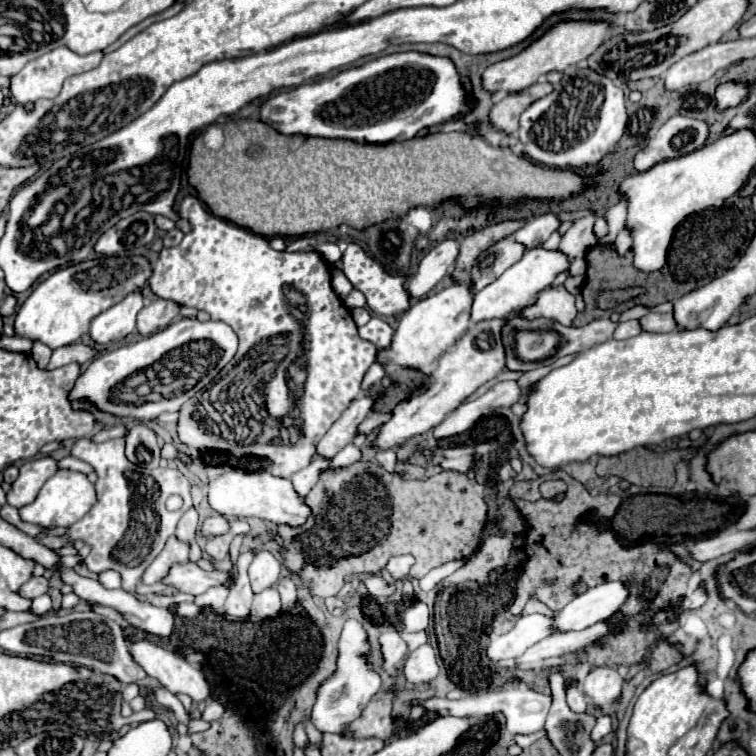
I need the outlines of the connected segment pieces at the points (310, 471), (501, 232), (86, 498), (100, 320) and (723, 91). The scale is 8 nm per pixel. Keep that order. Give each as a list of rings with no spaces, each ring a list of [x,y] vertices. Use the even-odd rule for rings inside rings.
[[[313,459],[311,465],[307,465],[305,469],[301,469],[299,473],[295,473],[291,477],[291,483],[293,483],[293,487],[295,487],[295,491],[297,491],[299,497],[305,497],[311,491],[311,487],[321,477],[321,469],[327,467],[327,465],[329,465],[329,459]]]
[[[503,221],[503,223],[497,223],[497,225],[489,225],[489,227],[483,227],[471,235],[467,235],[463,241],[461,241],[461,247],[459,247],[459,255],[455,259],[455,267],[451,271],[451,281],[455,283],[467,283],[469,281],[469,273],[471,273],[471,267],[475,265],[479,253],[483,253],[485,249],[489,249],[491,245],[495,245],[497,241],[513,235],[525,221]]]
[[[57,471],[39,491],[37,499],[19,509],[19,517],[25,523],[33,523],[39,527],[69,527],[71,523],[83,519],[83,515],[95,503],[95,487],[83,473],[75,471]]]
[[[139,291],[129,293],[123,301],[115,303],[107,311],[93,317],[89,325],[89,335],[95,343],[107,345],[111,341],[121,341],[135,329],[135,317],[143,307],[143,297]]]
[[[723,83],[717,87],[717,103],[719,103],[719,109],[729,109],[729,107],[735,107],[739,105],[739,101],[749,93],[749,87],[745,85],[737,85],[737,83]]]

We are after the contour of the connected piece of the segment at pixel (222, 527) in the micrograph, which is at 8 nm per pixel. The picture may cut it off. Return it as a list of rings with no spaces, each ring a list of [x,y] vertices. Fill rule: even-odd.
[[[213,515],[213,517],[207,517],[203,523],[201,523],[201,529],[199,529],[199,537],[209,537],[209,535],[223,535],[229,531],[229,521],[221,515]]]

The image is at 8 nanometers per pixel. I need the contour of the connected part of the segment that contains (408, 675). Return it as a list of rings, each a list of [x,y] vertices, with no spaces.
[[[421,645],[411,653],[411,657],[405,663],[405,679],[413,685],[429,683],[439,673],[437,655],[429,645]]]

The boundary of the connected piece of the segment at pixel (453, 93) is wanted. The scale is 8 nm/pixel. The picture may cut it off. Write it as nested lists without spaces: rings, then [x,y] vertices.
[[[393,53],[373,59],[361,67],[339,71],[331,79],[317,83],[305,83],[283,93],[277,93],[263,101],[259,109],[259,121],[265,121],[283,135],[305,135],[325,139],[347,139],[355,143],[391,143],[405,141],[417,135],[423,128],[441,124],[459,113],[469,111],[471,101],[459,81],[455,65],[445,57],[433,57],[425,53]]]

